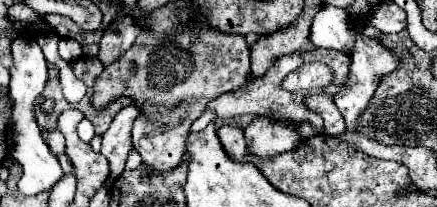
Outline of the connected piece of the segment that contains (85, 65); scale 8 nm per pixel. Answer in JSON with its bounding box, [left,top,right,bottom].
[71,56,105,90]

